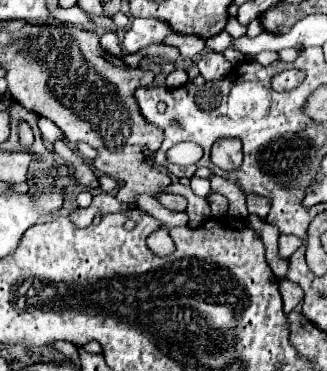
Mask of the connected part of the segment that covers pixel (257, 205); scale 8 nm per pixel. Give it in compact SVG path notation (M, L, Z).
M248 196L246 198L246 204L248 204L248 212L250 214L256 214L260 218L266 218L268 214L268 208L270 208L270 200L268 198L262 198L262 196Z

